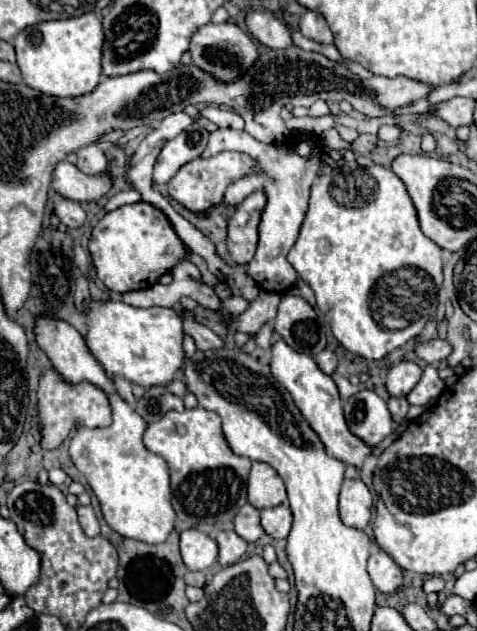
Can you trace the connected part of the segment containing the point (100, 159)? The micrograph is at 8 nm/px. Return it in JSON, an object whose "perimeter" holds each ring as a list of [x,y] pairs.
{"perimeter":[[[88,145],[84,149],[80,149],[78,153],[78,169],[86,175],[98,175],[106,171],[106,157],[104,157],[104,149],[98,145]]]}

